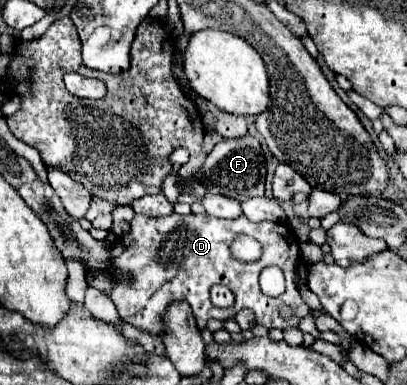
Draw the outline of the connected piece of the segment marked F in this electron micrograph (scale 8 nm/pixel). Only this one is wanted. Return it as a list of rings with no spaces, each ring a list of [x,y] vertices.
[[[246,135],[238,139],[224,139],[214,145],[214,149],[206,155],[204,165],[192,175],[194,181],[202,183],[210,193],[224,195],[236,201],[248,197],[262,197],[264,195],[264,181],[266,181],[266,161],[258,139]]]

